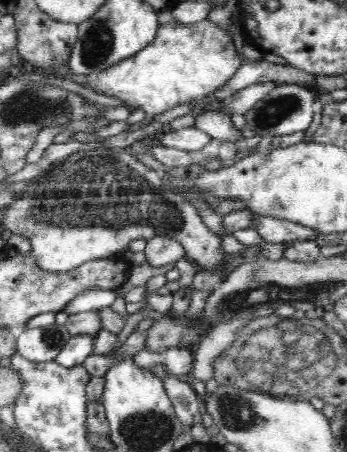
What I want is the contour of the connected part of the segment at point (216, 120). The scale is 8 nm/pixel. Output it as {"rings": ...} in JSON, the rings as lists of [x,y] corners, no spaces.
{"rings":[[[208,110],[194,118],[194,126],[219,141],[235,141],[243,136],[245,131],[237,129],[227,112]]]}

